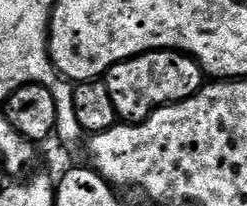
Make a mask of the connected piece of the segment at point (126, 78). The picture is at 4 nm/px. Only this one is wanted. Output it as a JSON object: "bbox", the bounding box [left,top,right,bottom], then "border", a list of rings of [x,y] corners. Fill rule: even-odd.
{"bbox":[105,52,205,122],"border":[[[143,52],[132,60],[111,67],[107,71],[105,83],[109,86],[109,98],[113,98],[119,120],[138,122],[149,119],[166,104],[175,104],[178,100],[188,100],[190,96],[196,96],[205,83],[205,73],[192,56],[183,52]]]}

